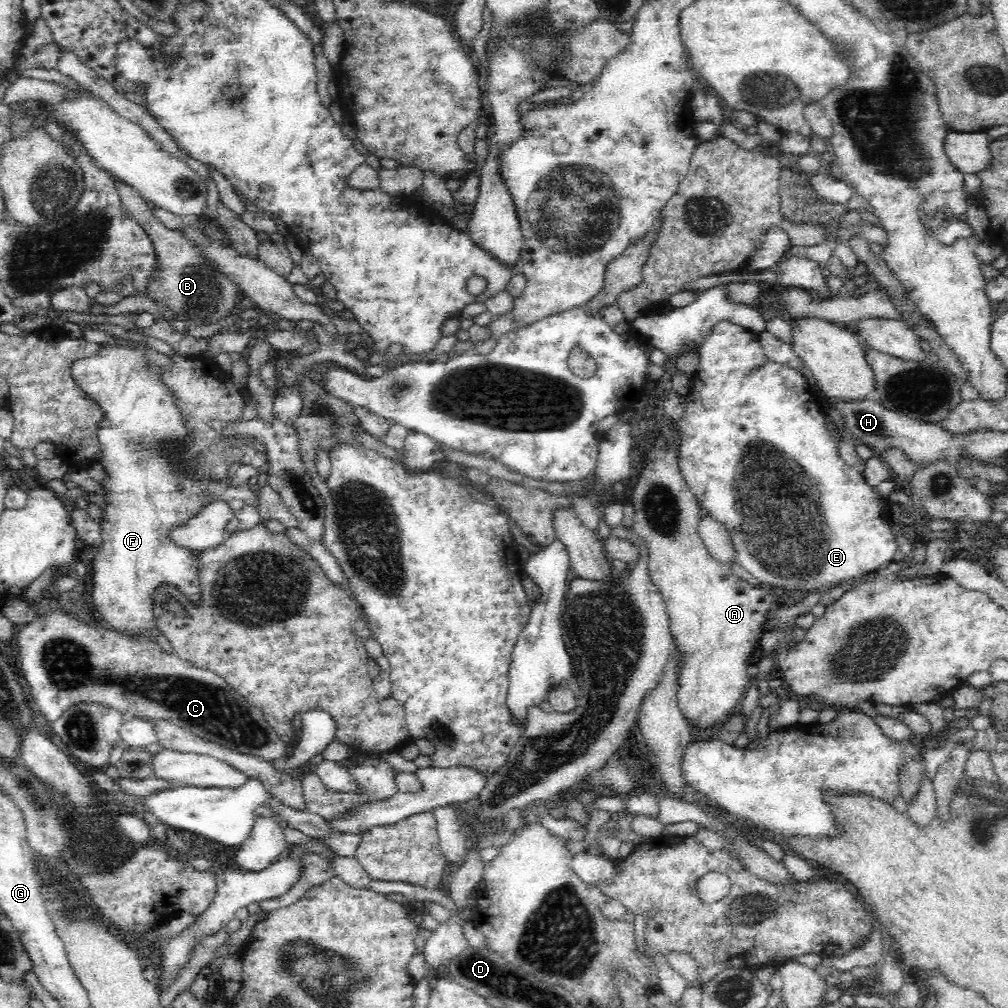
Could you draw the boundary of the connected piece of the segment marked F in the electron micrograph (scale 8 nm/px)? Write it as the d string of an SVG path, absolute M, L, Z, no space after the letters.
M139 342L137 347L124 347L114 344L110 346L110 350L106 350L106 354L98 354L98 356L92 356L92 358L86 358L86 360L80 360L74 364L72 368L72 377L74 381L78 383L78 386L82 387L86 393L94 397L102 410L106 411L108 418L104 420L103 428L98 434L98 439L102 443L102 451L104 451L104 458L100 460L100 464L104 467L104 470L108 473L108 479L104 481L101 485L104 488L104 498L107 505L104 507L106 515L108 515L108 524L100 526L102 528L102 546L98 546L94 558L92 558L92 604L96 608L97 612L101 614L101 619L106 628L111 628L111 630L117 630L117 632L123 632L123 634L151 634L151 636L158 635L158 628L156 628L156 623L151 616L151 598L156 592L156 588L161 586L162 583L174 583L182 593L188 595L190 601L197 601L199 599L199 580L197 579L197 572L195 572L195 553L190 550L184 550L183 548L178 548L174 546L165 535L167 530L174 525L179 525L185 520L192 518L194 515L202 511L202 508L208 503L218 500L218 494L214 492L209 492L210 490L208 484L212 482L193 482L189 480L185 474L179 474L179 472L171 472L171 464L169 460L159 452L159 444L164 441L175 441L176 439L183 439L186 435L186 429L181 423L181 418L179 418L179 412L173 404L171 404L171 398L167 394L167 390L157 382L157 378L151 378L149 374L145 374L145 364L148 362L148 358L144 355L146 352L146 343Z

